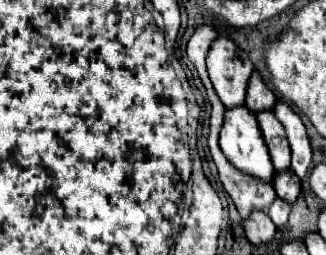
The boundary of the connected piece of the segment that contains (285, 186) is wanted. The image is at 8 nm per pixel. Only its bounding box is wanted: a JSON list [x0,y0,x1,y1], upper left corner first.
[273,171,301,203]

